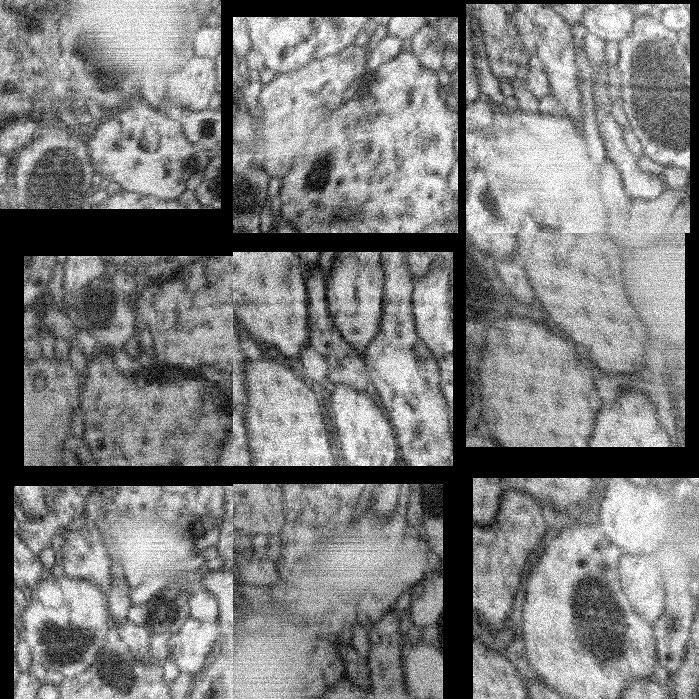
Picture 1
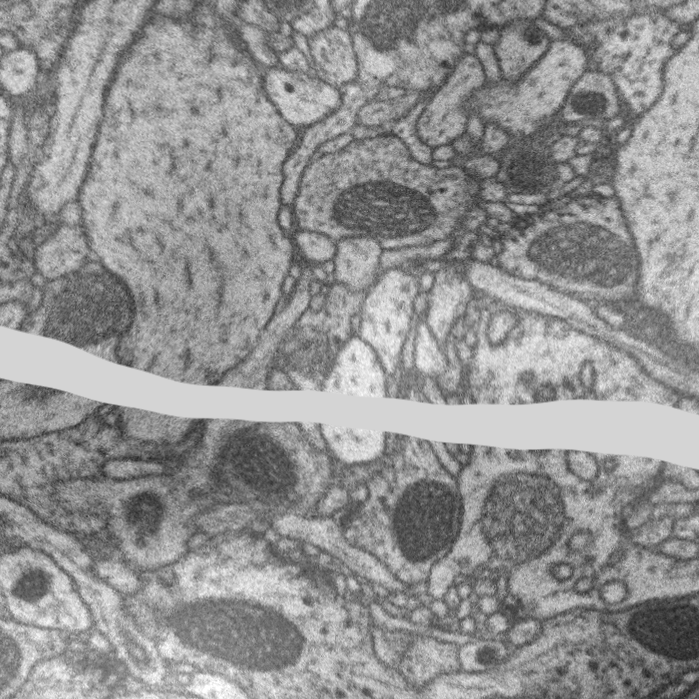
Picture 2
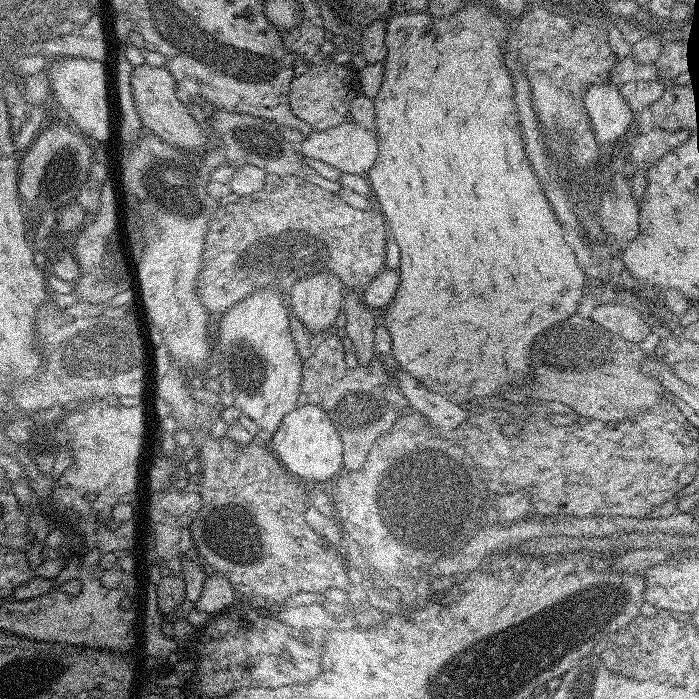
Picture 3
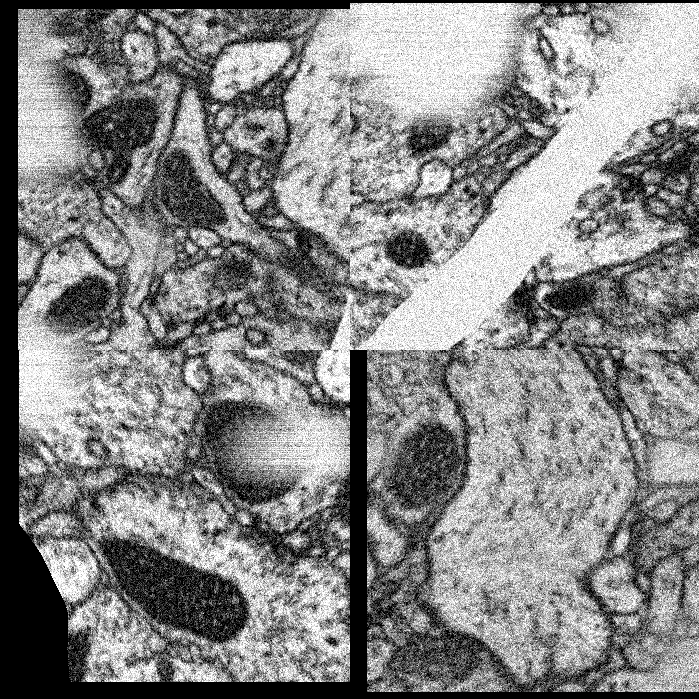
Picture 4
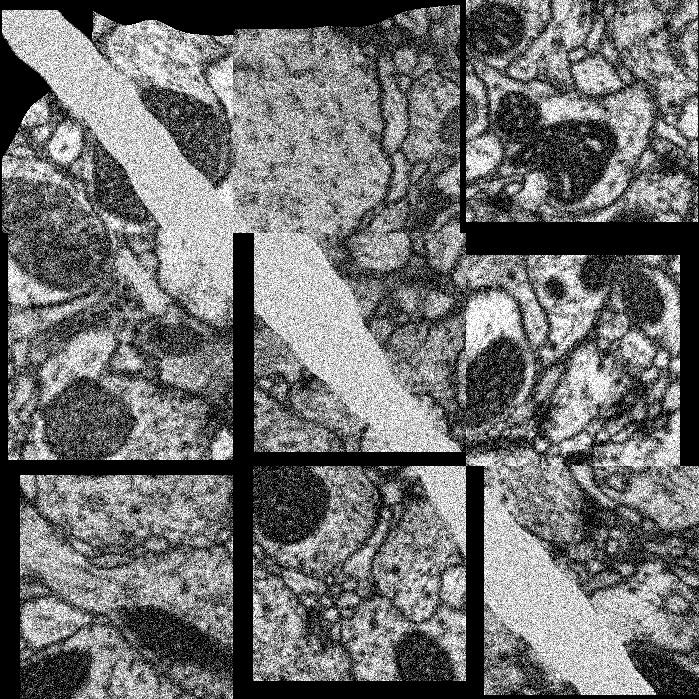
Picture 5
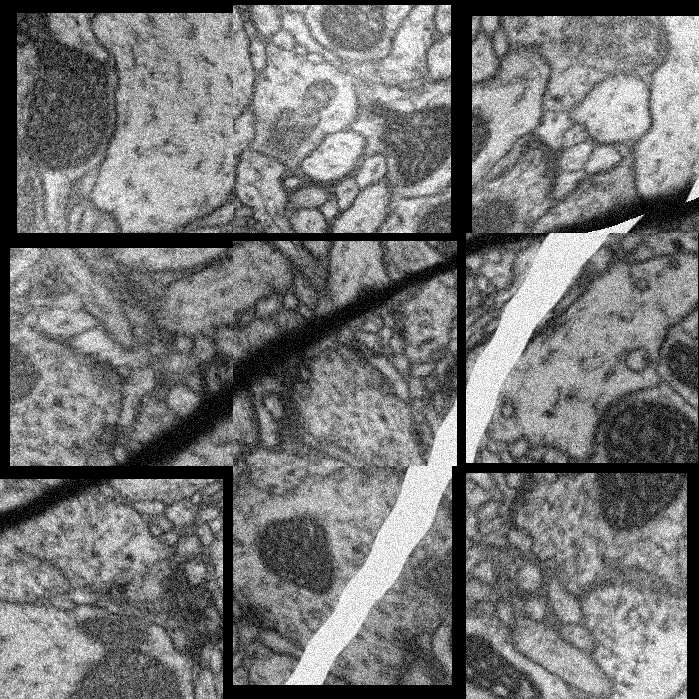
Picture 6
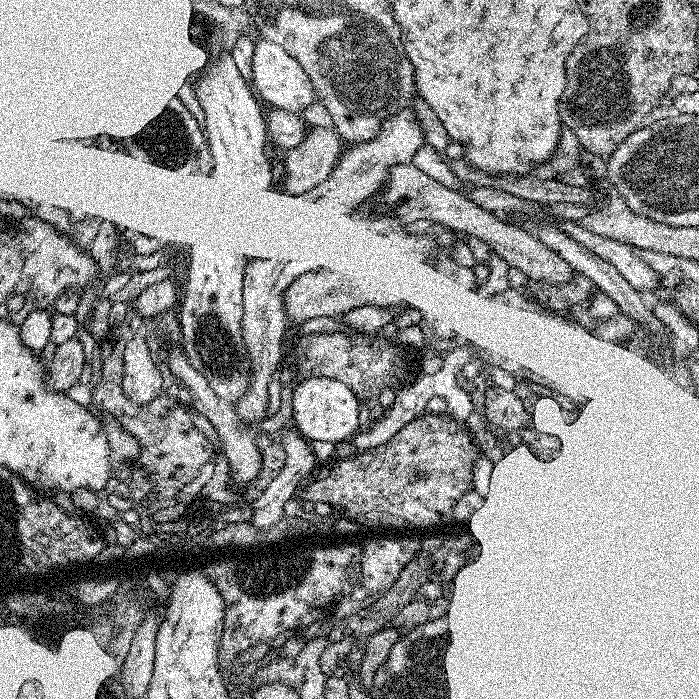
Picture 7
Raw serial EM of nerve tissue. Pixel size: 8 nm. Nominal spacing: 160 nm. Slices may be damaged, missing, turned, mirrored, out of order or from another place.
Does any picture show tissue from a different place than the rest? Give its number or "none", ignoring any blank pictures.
1

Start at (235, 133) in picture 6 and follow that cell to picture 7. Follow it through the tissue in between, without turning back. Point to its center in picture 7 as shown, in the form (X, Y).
(436, 136)

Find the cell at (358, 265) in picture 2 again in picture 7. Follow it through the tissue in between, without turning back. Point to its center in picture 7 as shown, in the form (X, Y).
(307, 163)

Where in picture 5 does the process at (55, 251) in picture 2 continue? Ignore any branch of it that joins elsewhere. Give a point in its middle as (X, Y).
(108, 454)

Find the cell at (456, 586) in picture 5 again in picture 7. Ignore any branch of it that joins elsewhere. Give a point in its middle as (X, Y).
(268, 509)

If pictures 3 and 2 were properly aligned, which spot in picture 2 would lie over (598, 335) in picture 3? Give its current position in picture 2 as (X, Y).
(83, 280)

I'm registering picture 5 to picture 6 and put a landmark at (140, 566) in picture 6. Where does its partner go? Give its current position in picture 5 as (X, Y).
(274, 638)

